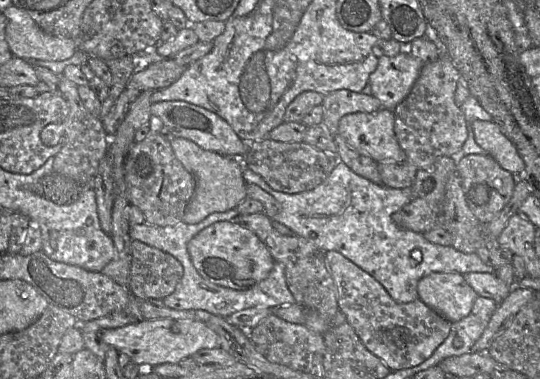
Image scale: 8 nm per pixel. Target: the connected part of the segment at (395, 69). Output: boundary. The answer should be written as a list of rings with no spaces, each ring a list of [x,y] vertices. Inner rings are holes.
[[[407,47],[396,56],[379,57],[377,68],[370,74],[368,81],[372,95],[382,103],[383,108],[393,110],[409,94],[423,65],[419,59],[409,53]]]

